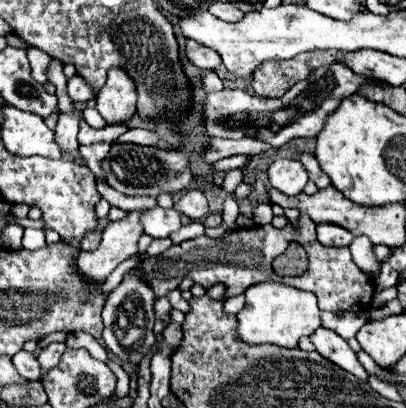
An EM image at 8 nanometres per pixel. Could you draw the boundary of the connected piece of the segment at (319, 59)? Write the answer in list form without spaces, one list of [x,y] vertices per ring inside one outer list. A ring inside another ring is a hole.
[[[336,50],[302,52],[290,60],[268,60],[252,74],[252,88],[262,98],[282,98],[292,84],[304,80],[312,68],[332,64],[340,58]]]

